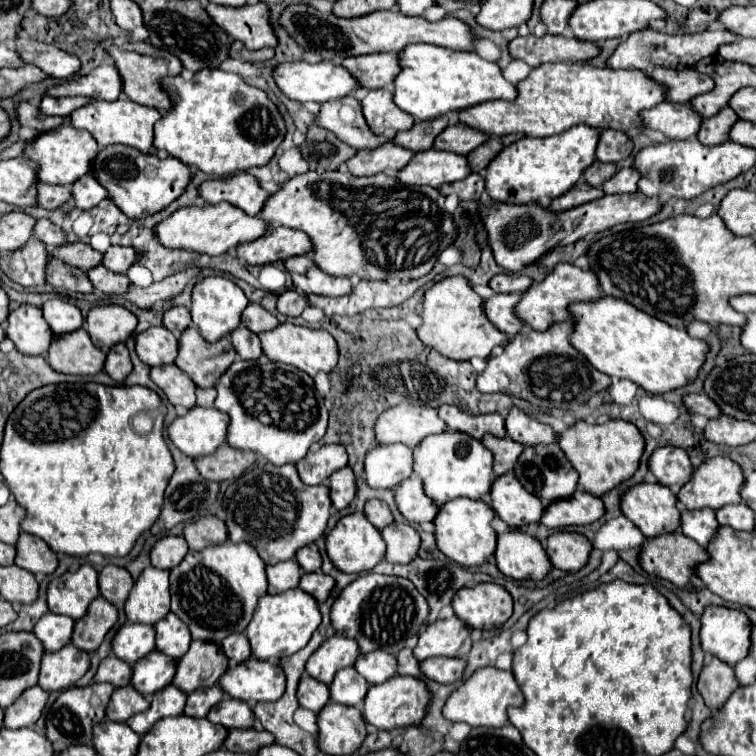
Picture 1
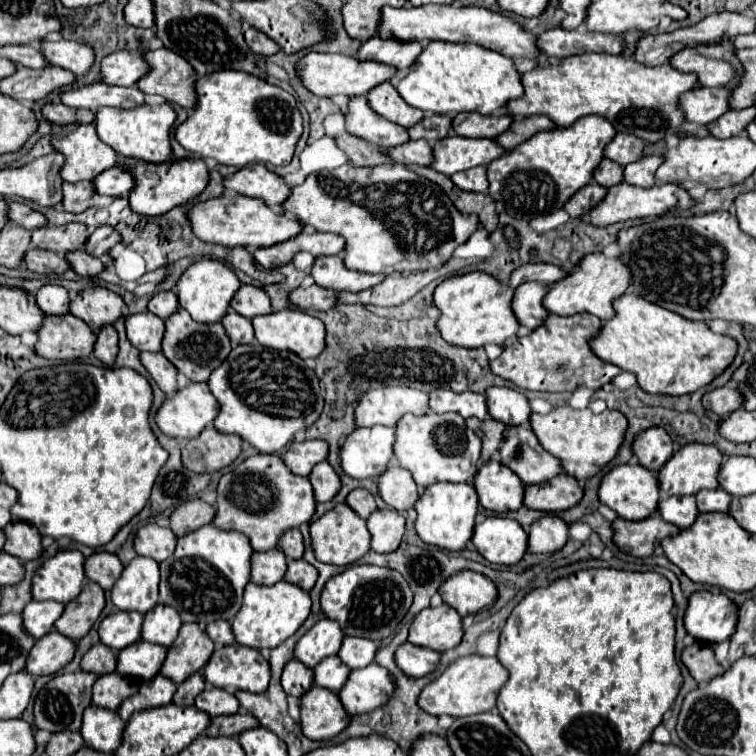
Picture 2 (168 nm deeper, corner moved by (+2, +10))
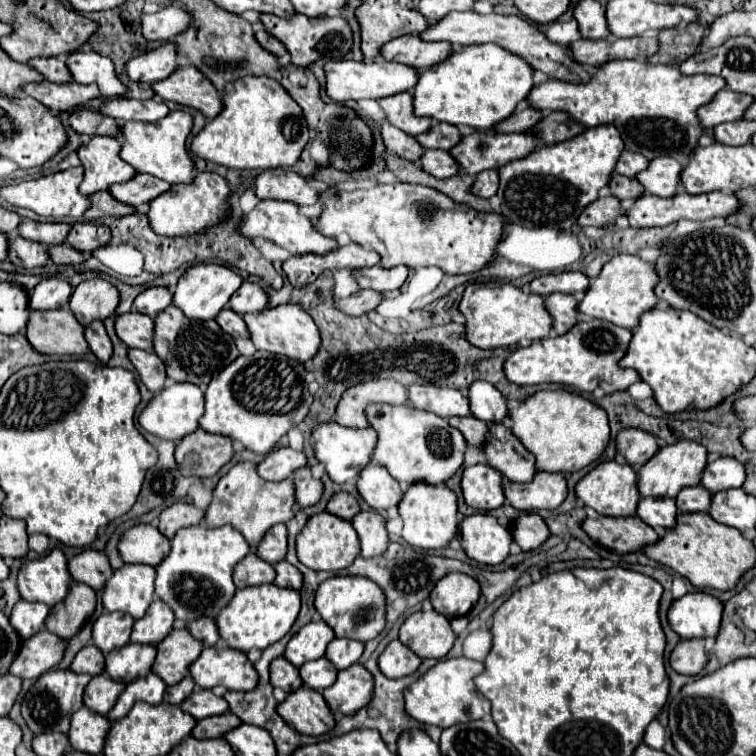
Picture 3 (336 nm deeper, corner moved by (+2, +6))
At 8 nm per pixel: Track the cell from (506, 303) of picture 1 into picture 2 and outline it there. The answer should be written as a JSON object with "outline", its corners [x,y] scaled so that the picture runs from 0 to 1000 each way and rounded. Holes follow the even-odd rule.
{"outline":[[[693,373],[690,378],[680,381],[680,394],[677,394],[677,407],[680,415],[688,426],[688,431],[706,437],[714,431],[725,413],[717,407],[717,394],[722,389],[722,378],[712,373]]]}

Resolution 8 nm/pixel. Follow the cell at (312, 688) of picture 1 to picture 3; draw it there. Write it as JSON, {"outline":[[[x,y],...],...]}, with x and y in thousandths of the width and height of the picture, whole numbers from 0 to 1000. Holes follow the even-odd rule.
{"outline":[[[376,868],[365,870],[357,878],[357,902],[360,902],[360,907],[373,910],[376,915],[389,915],[392,910],[399,907],[394,884],[389,878],[384,878]]]}

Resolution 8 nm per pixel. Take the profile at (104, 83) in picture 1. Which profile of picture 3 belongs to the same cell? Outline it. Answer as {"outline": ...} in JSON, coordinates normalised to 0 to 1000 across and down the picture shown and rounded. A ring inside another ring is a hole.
{"outline":[[[230,56],[214,58],[212,63],[204,63],[183,77],[175,77],[167,85],[167,95],[172,106],[183,106],[193,111],[204,111],[222,103],[233,90],[235,90],[235,82],[233,82]]]}

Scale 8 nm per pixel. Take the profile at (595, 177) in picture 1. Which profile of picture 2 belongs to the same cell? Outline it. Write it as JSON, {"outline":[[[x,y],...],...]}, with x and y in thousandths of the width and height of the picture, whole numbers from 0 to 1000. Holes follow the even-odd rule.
{"outline":[[[799,209],[791,217],[791,225],[786,225],[786,238],[799,249],[815,246],[823,241],[823,220],[817,220],[817,214],[807,214],[807,209]]]}

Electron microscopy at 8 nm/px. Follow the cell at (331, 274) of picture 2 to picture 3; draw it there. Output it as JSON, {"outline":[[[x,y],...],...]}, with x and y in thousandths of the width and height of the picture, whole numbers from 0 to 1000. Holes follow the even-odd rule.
{"outline":[[[492,352],[492,354],[468,357],[466,362],[476,373],[476,381],[492,381],[500,386],[513,386],[513,384],[529,384],[529,378],[537,373],[537,368],[542,362],[542,354],[540,352],[526,352],[526,354]]]}

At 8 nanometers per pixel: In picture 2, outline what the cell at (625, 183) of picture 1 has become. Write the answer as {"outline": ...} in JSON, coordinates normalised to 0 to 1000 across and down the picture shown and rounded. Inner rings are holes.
{"outline":[[[852,206],[833,220],[825,220],[825,238],[839,246],[865,246],[865,228],[876,217],[873,206]]]}

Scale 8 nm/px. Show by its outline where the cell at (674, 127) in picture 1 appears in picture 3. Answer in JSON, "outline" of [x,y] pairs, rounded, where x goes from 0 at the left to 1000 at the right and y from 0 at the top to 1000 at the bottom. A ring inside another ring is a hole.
{"outline":[[[958,116],[944,127],[944,135],[926,143],[926,161],[931,169],[944,169],[955,161],[981,159],[984,148],[989,146],[995,135],[997,135],[995,127],[976,124],[976,122]]]}

